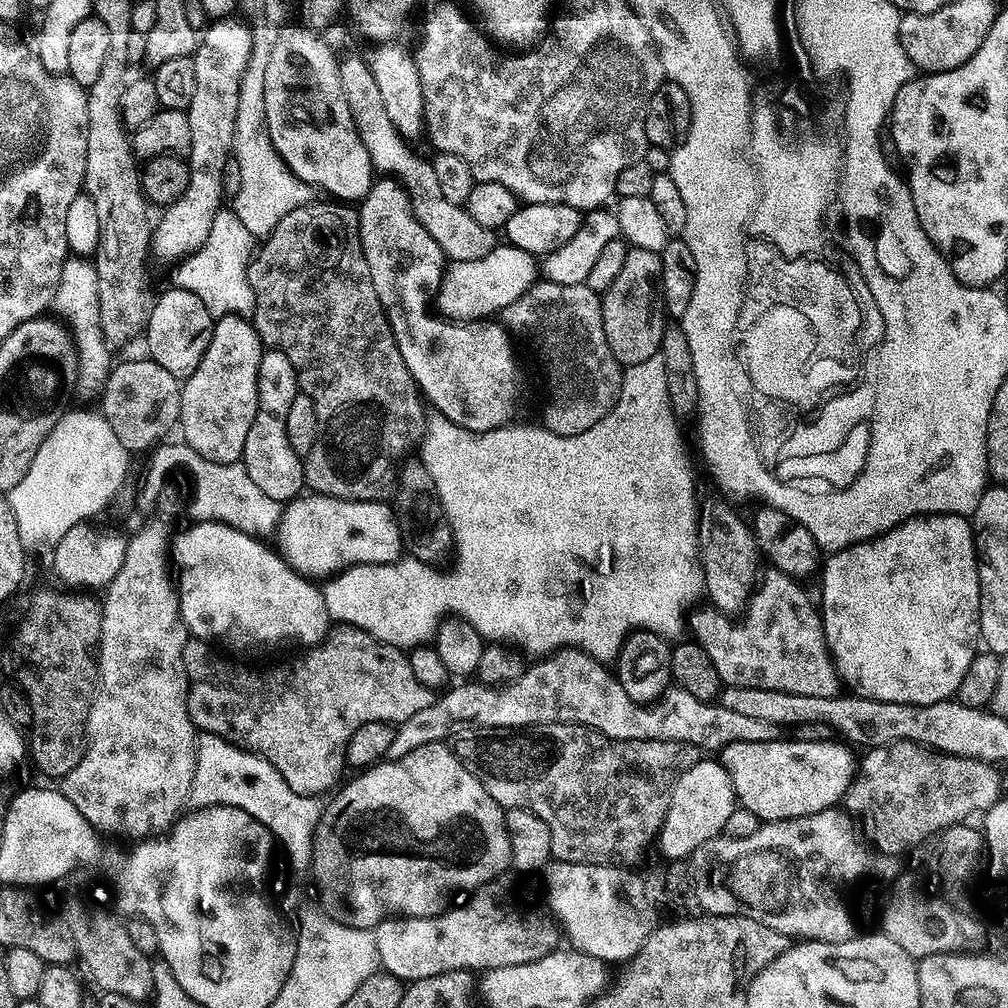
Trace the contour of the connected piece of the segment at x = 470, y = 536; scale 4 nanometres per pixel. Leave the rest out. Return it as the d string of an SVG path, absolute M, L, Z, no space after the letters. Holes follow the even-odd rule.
M655 352L655 354L653 354L653 356L651 356L651 357L650 357L650 358L646 358L646 362L638 362L638 363L637 363L637 364L629 364L629 365L627 365L627 367L625 367L625 368L624 368L624 381L623 381L623 382L622 382L622 390L621 390L621 391L620 391L620 397L619 397L619 398L618 398L618 402L617 402L617 403L616 403L616 404L615 404L615 405L614 405L614 407L612 407L612 409L611 409L611 410L610 410L610 414L606 414L606 418L602 418L602 422L594 422L594 426L590 426L590 430L582 430L582 434L574 434L574 435L573 435L573 436L559 436L559 435L558 435L558 434L554 434L554 433L553 433L553 432L552 432L552 431L550 431L550 430L549 430L549 428L548 428L548 427L545 427L545 426L538 426L538 428L526 428L526 427L524 427L524 426L522 426L522 425L520 425L520 424L516 424L516 423L517 423L517 422L514 422L514 423L511 423L511 424L510 424L510 425L509 425L509 426L505 426L505 427L503 427L503 428L495 428L495 429L494 429L494 430L490 430L490 431L489 431L489 432L481 432L481 433L478 433L478 432L471 432L471 431L470 431L470 430L466 430L466 429L465 429L465 428L463 428L463 427L462 427L462 426L458 426L458 425L457 425L457 424L455 424L455 423L454 423L454 422L450 422L450 421L449 421L449 420L447 420L447 419L446 419L446 418L445 418L445 417L444 417L444 416L442 416L442 415L439 415L439 414L432 414L432 415L429 415L429 417L428 417L428 431L427 431L427 433L426 433L426 435L425 435L425 437L424 437L424 442L423 442L423 444L422 444L422 445L421 445L421 446L420 446L420 448L419 448L419 450L418 450L418 456L421 456L421 458L422 458L422 459L424 459L424 461L422 461L422 467L423 467L423 468L425 468L425 469L426 469L426 470L430 470L430 478L434 478L434 486L438 486L438 498L439 498L439 499L440 499L440 501L441 501L441 502L442 502L442 506L443 506L443 507L444 507L444 509L445 509L445 510L446 510L446 514L447 514L447 515L448 515L448 521L449 521L449 522L450 522L450 526L451 526L451 527L452 527L452 539L453 539L453 541L454 541L454 560L457 560L457 562L458 562L458 564L457 564L457 566L456 566L456 569L454 569L454 570L453 570L453 572L442 572L442 573L438 573L438 572L440 572L440 571L438 571L438 570L437 570L437 569L436 569L436 568L435 568L435 567L433 567L433 565L430 565L430 564L424 564L424 563L422 563L422 562L421 562L421 561L420 561L420 560L413 560L413 559L411 559L411 558L401 558L401 559L399 559L399 560L397 560L397 561L396 561L396 563L395 563L395 564L353 564L353 565L352 565L352 566L351 566L351 567L342 567L342 568L340 568L340 570L339 570L339 571L337 571L337 572L336 572L336 573L335 573L335 575L333 575L333 576L332 576L332 577L331 577L331 578L333 578L333 580L332 580L332 581L330 581L330 582L329 582L329 584L328 584L328 585L326 585L326 586L325 586L325 585L323 585L323 588L322 588L322 591L323 591L323 594L324 594L324 601L325 601L325 602L326 602L326 610L327 610L327 611L328 611L328 615L329 615L329 617L331 617L331 619L332 619L332 620L333 620L333 621L335 621L335 623L336 623L336 624L337 624L337 625L340 625L340 626L347 626L347 627L350 627L350 628L357 628L357 629L358 629L358 630L362 630L362 631L363 631L363 632L368 632L368 633L369 633L369 634L371 634L371 636L372 636L372 637L374 637L374 639L375 639L375 640L380 640L380 641L382 641L382 643L384 643L384 644L389 644L389 645L390 645L390 646L394 646L394 647L395 647L395 648L399 648L399 649L401 649L401 650L411 650L411 649L414 649L414 648L416 648L416 647L417 647L417 645L419 645L419 644L426 644L426 643L429 643L429 641L431 641L431 640L432 640L432 639L433 639L433 637L435 637L435 634L436 634L436 625L437 625L437 624L439 624L439 623L440 623L440 621L441 621L441 620L443 620L443 619L444 619L444 617L445 617L445 616L447 616L447 615L449 615L449 614L451 614L451 615L454 615L454 616L460 616L460 617L461 617L461 618L462 618L462 619L463 619L463 620L465 620L465 621L466 621L466 622L470 622L470 626L474 626L474 630L478 630L478 634L479 634L479 635L480 635L480 636L482 636L482 637L484 637L484 638L485 638L485 639L486 639L486 640L487 640L487 641L490 641L490 642L509 642L509 643L510 643L510 644L511 644L511 645L514 645L514 646L515 646L515 647L517 647L517 648L519 648L519 649L521 649L521 650L523 650L523 651L524 651L524 652L525 652L525 653L528 653L528 654L531 654L531 652L540 652L540 653L536 653L536 654L547 654L547 653L550 653L550 652L554 652L554 651L556 651L556 649L558 649L558 648L581 648L581 650L582 650L582 651L583 651L583 652L585 652L585 653L586 653L586 654L590 654L590 655L591 655L591 656L593 656L593 658L594 658L594 659L595 659L595 660L598 660L598 661L601 661L601 662L612 662L612 661L615 661L615 659L616 659L616 655L618 655L618 654L619 654L619 652L620 652L620 647L621 647L621 645L622 645L622 644L623 644L623 643L624 643L624 639L625 639L625 637L627 637L627 636L628 636L628 633L629 633L629 632L630 632L630 631L631 631L631 630L643 630L643 631L645 631L645 632L657 632L657 634L659 634L659 636L663 636L663 637L665 637L665 638L668 638L668 637L671 637L671 635L670 635L670 634L671 634L671 632L676 632L676 631L678 631L678 630L679 630L679 628L680 628L680 627L681 627L681 628L682 628L682 629L683 629L683 628L684 628L684 627L685 627L685 624L686 624L686 611L685 611L685 612L684 612L684 607L686 607L686 606L687 606L687 604L688 604L688 603L690 603L690 602L691 602L691 600L696 600L696 599L697 599L697 597L699 597L699 596L700 596L700 595L701 595L701 592L700 592L700 591L699 591L699 590L698 590L698 589L697 589L697 588L672 588L672 580L680 580L680 576L676 576L676 572L672 572L672 544L692 544L692 509L693 509L693 508L695 508L695 507L697 507L697 506L698 506L698 495L697 495L697 496L696 496L696 488L695 488L695 486L694 486L694 485L692 485L692 472L691 472L691 470L690 470L690 469L688 469L688 462L687 462L687 460L686 460L686 459L685 459L685 458L684 458L684 453L685 453L685 452L686 452L686 444L685 444L685 441L684 441L684 440L682 440L682 441L681 441L681 442L679 442L679 443L678 443L678 444L676 444L676 437L678 437L678 436L679 436L679 435L681 435L681 434L682 434L682 428L681 428L681 425L680 425L680 424L679 424L679 423L678 423L678 421L677 421L677 419L676 419L676 415L674 415L674 414L673 414L673 412L672 412L672 407L671 407L671 406L670 406L670 394L669 394L669 393L668 393L668 391L667 391L667 390L666 390L666 388L658 388L658 352ZM656 400L664 400L664 408L660 408L660 404L656 404Z

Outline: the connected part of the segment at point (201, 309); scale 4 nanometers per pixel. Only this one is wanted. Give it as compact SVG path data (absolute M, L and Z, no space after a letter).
M168 286L164 293L155 297L152 313L148 319L146 337L148 336L147 355L162 370L174 374L181 382L187 380L194 370L198 370L198 362L202 362L202 354L206 354L206 346L210 346L214 318L210 310L206 310L202 298L198 294L190 294L190 290Z

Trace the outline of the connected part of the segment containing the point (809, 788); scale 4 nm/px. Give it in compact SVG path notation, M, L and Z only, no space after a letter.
M797 738L770 742L730 742L730 746L719 749L718 759L730 774L739 807L750 810L761 822L789 820L806 814L818 814L827 808L837 807L843 801L858 764L854 756L852 760L853 749L845 743L839 743L835 739L804 741Z

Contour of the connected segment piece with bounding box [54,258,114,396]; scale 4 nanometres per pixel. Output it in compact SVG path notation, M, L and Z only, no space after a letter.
M70 258L64 263L54 308L70 325L76 339L76 353L80 358L80 366L76 375L76 392L84 396L92 396L95 392L97 395L103 389L104 383L108 381L108 374L114 367L114 359L112 360L113 353L102 334L100 307L98 306L98 278L96 269L91 263L82 258Z

